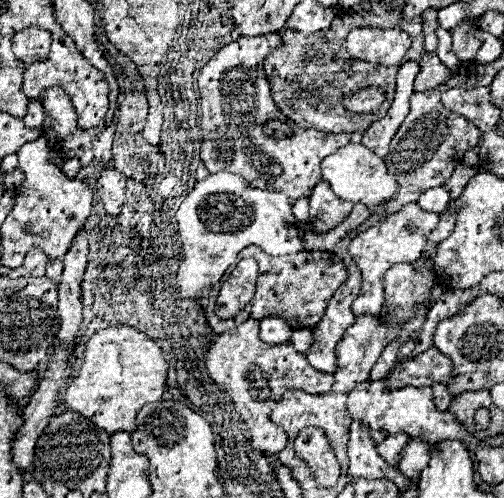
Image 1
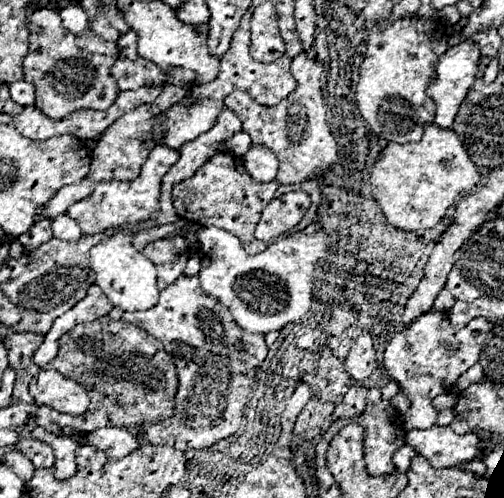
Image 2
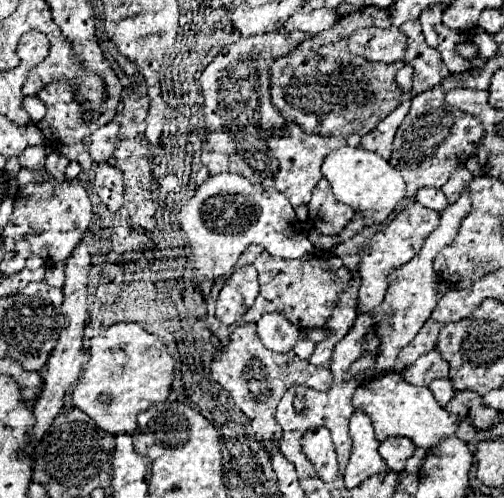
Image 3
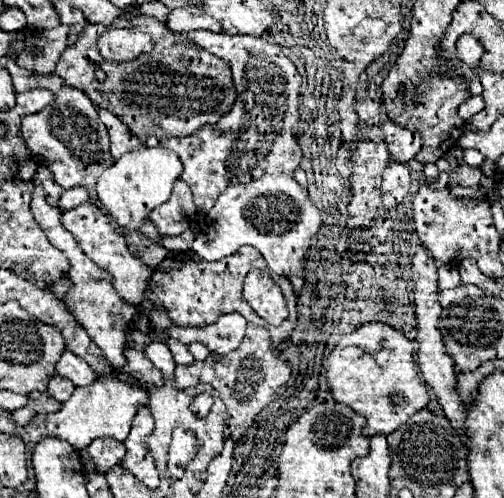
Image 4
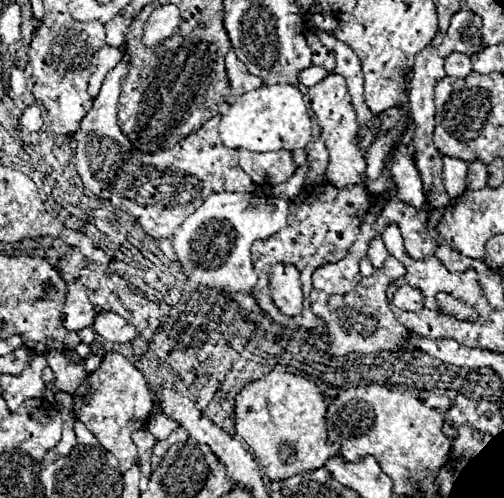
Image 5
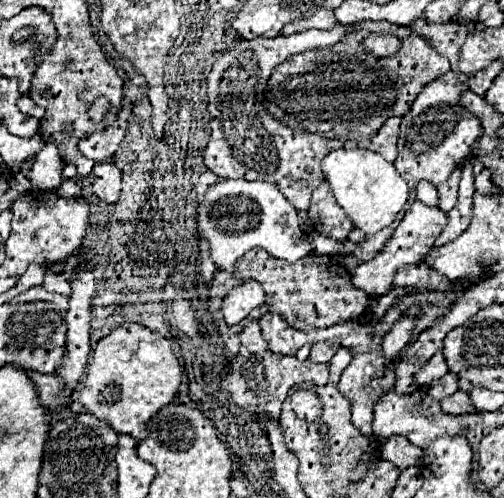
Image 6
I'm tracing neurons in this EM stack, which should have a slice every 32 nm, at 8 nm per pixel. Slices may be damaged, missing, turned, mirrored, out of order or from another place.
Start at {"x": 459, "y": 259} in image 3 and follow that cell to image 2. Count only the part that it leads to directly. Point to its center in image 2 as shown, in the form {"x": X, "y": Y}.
{"x": 5, "y": 177}

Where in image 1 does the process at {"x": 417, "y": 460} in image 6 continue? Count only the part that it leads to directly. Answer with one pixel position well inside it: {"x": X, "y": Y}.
{"x": 390, "y": 449}

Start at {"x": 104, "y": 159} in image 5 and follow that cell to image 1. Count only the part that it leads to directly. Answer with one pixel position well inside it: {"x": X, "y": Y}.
{"x": 242, "y": 132}

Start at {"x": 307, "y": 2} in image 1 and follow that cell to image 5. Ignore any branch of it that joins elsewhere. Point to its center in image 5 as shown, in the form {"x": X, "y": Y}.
{"x": 109, "y": 56}

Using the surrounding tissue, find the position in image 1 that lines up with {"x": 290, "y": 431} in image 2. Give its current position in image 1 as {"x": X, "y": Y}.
{"x": 149, "y": 94}

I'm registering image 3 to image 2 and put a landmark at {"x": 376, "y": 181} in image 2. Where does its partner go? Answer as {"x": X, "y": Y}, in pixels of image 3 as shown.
{"x": 162, "y": 358}

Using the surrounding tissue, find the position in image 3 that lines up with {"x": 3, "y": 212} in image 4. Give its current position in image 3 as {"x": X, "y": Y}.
{"x": 500, "y": 212}

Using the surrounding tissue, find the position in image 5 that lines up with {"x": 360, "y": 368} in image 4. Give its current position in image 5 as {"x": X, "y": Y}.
{"x": 285, "y": 407}

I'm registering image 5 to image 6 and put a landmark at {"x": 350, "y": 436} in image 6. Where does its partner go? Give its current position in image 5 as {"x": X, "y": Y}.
{"x": 461, "y": 279}

